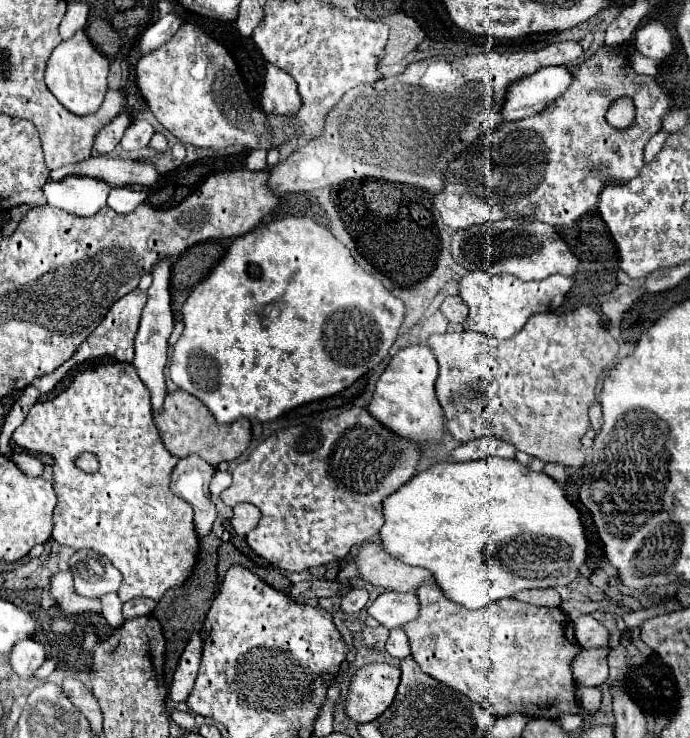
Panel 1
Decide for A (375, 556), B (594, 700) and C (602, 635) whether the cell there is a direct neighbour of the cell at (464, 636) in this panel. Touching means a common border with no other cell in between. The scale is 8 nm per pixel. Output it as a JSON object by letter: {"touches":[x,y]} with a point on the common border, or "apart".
{"A":{"touches":[424,584]},"B":{"touches":[580,704]},"C":{"touches":[575,636]}}

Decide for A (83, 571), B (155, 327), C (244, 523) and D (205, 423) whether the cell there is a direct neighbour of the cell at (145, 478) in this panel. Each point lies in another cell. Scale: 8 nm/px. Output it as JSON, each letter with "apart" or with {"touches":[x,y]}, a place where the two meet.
{"A":{"touches":[114,566]},"B":{"touches":[145,385]},"C":"apart","D":{"touches":[162,439]}}

